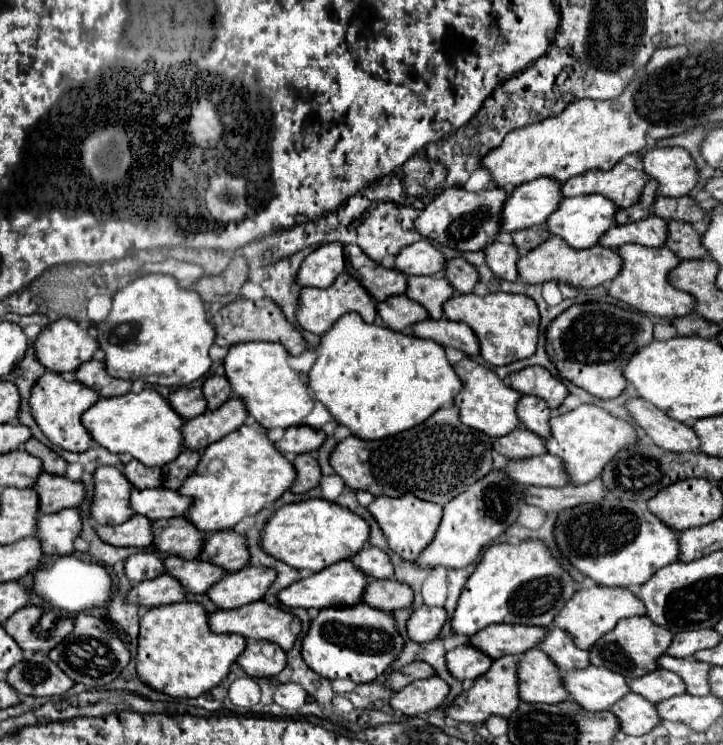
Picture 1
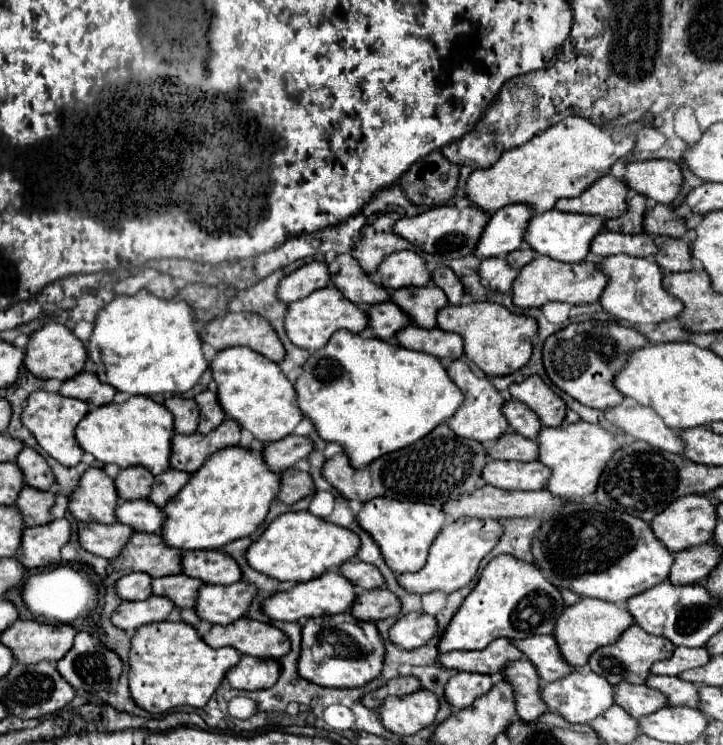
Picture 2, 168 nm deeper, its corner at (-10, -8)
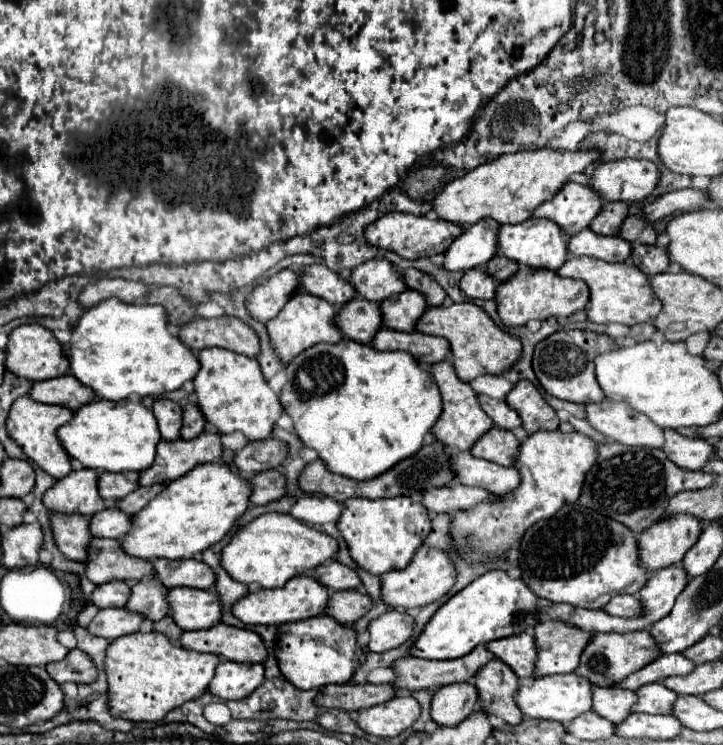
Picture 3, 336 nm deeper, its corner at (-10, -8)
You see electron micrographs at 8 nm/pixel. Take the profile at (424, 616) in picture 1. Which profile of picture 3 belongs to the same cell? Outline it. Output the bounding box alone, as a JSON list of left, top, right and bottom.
[368,610,414,652]

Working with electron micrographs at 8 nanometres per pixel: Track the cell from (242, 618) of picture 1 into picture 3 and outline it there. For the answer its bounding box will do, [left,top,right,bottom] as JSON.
[178,624,266,664]

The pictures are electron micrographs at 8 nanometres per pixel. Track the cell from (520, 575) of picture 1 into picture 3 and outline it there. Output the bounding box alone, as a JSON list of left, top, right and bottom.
[410,570,540,660]

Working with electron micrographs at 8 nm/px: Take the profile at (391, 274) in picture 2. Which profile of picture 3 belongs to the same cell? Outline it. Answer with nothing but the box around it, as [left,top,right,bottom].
[348,258,406,302]

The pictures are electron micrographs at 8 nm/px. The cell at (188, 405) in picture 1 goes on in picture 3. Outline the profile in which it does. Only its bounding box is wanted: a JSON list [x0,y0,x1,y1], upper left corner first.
[152,398,182,440]

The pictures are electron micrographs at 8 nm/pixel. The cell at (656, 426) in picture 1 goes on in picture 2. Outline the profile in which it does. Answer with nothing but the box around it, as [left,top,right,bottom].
[606,398,686,454]

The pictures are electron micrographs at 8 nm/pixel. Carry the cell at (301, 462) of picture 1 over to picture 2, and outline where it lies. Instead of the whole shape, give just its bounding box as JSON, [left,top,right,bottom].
[278,468,316,504]

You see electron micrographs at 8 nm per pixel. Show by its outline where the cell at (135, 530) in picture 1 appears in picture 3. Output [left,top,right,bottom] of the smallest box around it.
[50,514,90,560]

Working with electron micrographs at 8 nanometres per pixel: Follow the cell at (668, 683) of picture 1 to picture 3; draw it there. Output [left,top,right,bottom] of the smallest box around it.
[592,688,636,724]

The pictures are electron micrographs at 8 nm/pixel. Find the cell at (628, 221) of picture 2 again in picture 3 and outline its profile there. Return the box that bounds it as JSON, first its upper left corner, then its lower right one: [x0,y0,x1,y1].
[590,202,628,236]

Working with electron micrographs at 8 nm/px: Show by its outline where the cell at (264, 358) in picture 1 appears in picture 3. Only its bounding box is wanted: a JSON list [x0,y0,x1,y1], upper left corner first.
[194,348,282,440]

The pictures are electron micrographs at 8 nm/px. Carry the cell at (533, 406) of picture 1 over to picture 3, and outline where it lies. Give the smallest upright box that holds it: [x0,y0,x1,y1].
[478,394,522,430]

